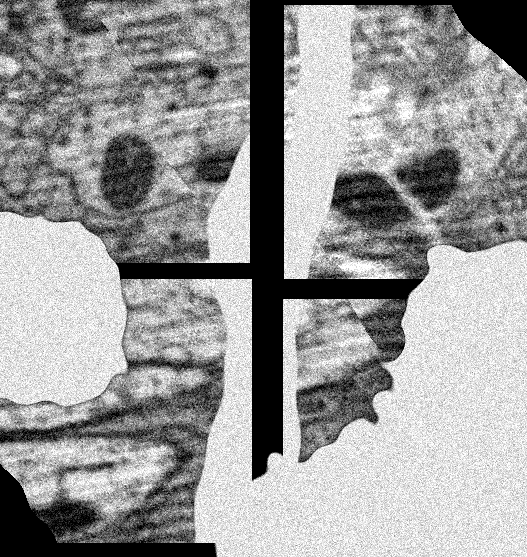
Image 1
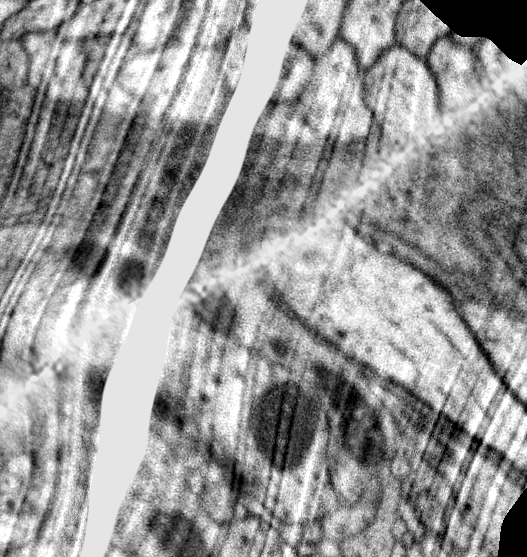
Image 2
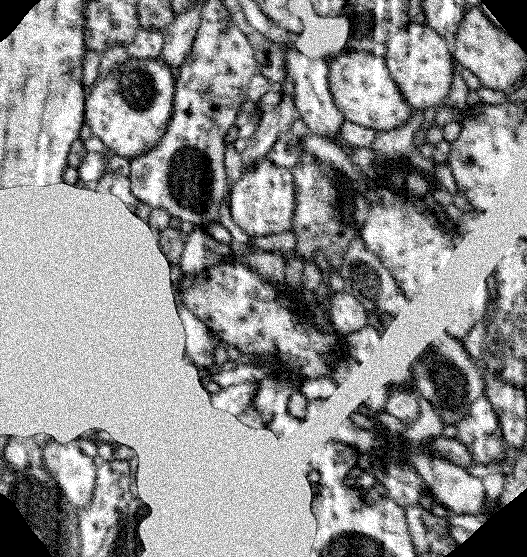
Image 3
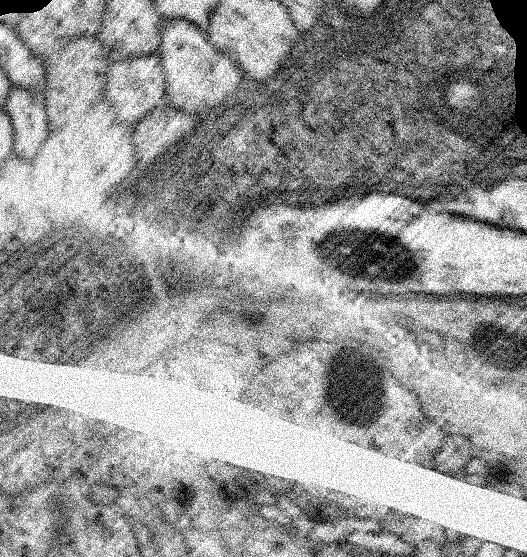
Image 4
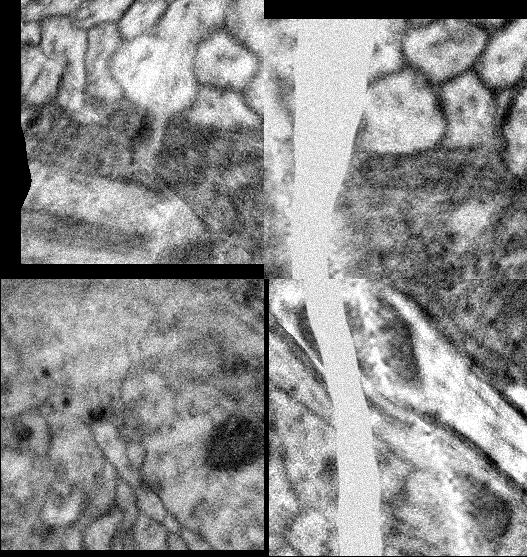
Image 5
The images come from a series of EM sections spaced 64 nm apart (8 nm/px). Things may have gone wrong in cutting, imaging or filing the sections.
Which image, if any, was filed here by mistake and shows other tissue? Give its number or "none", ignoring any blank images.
3

